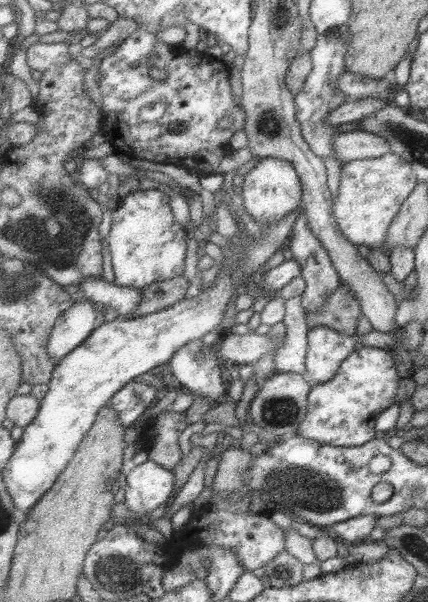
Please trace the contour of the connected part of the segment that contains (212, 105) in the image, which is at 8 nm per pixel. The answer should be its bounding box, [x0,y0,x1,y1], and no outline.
[97,29,245,175]

